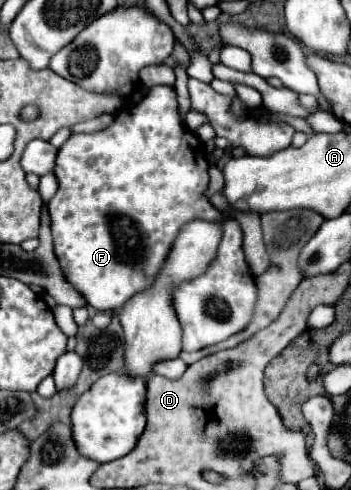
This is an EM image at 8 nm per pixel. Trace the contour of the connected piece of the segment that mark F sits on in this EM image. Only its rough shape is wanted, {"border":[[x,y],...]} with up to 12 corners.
{"border":[[171,86],[75,134],[47,204],[87,304],[153,284],[203,196]]}

